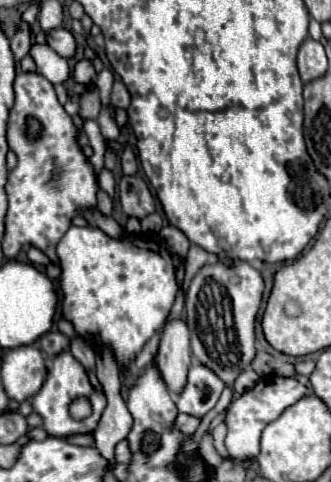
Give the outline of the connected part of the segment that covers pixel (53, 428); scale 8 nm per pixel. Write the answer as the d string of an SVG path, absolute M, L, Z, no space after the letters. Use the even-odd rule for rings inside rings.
M63 351L51 361L49 371L47 371L47 379L45 379L43 387L39 389L39 393L31 397L31 405L33 405L33 411L43 417L43 429L51 437L71 437L71 435L93 433L95 431L95 427L101 419L101 413L107 405L107 399L105 399L103 391L99 391L91 385L85 367L71 355L71 351ZM79 397L87 397L91 401L91 415L87 419L75 421L69 413L69 405Z

